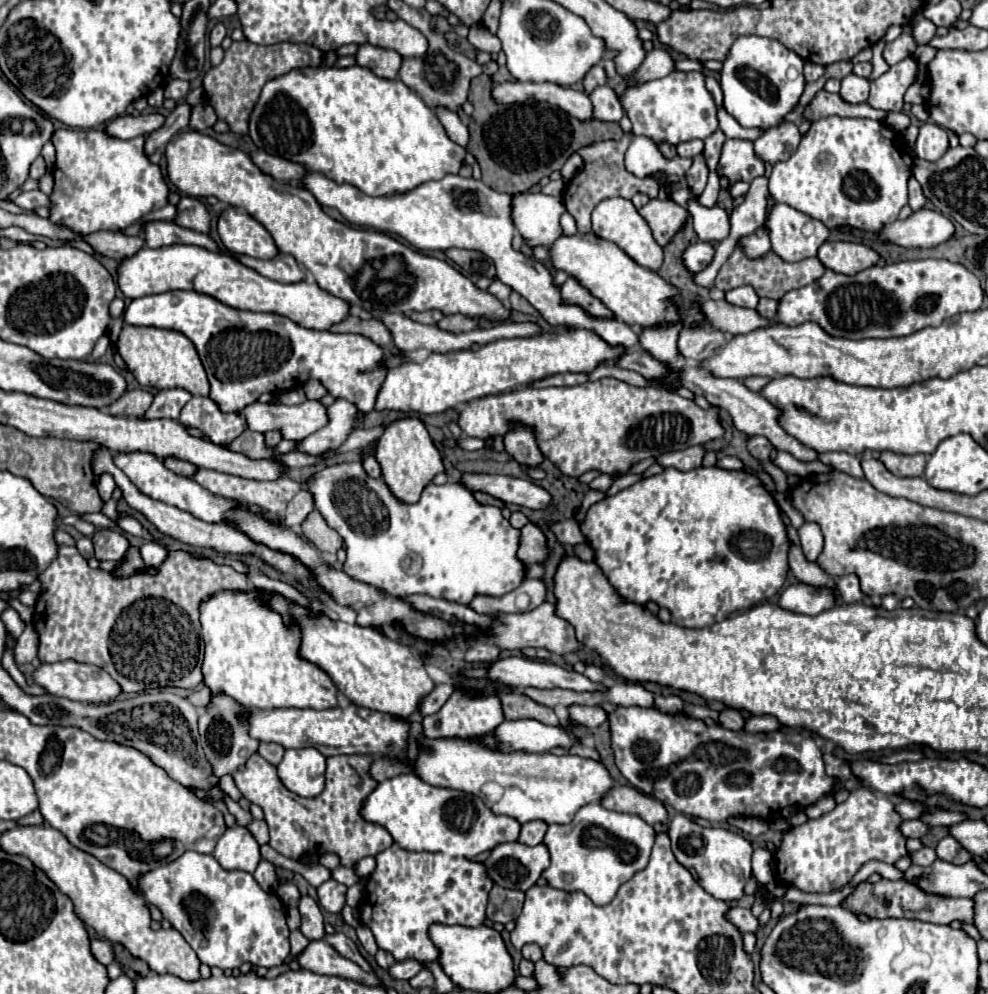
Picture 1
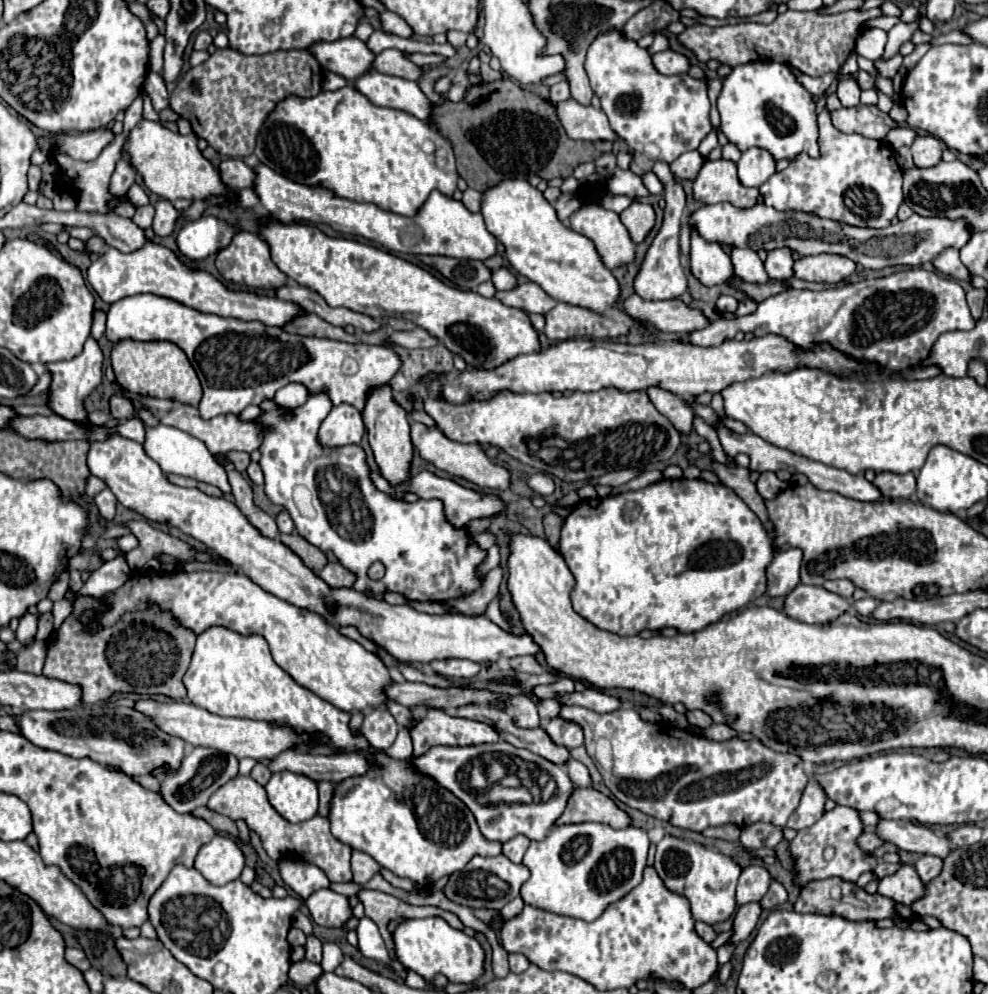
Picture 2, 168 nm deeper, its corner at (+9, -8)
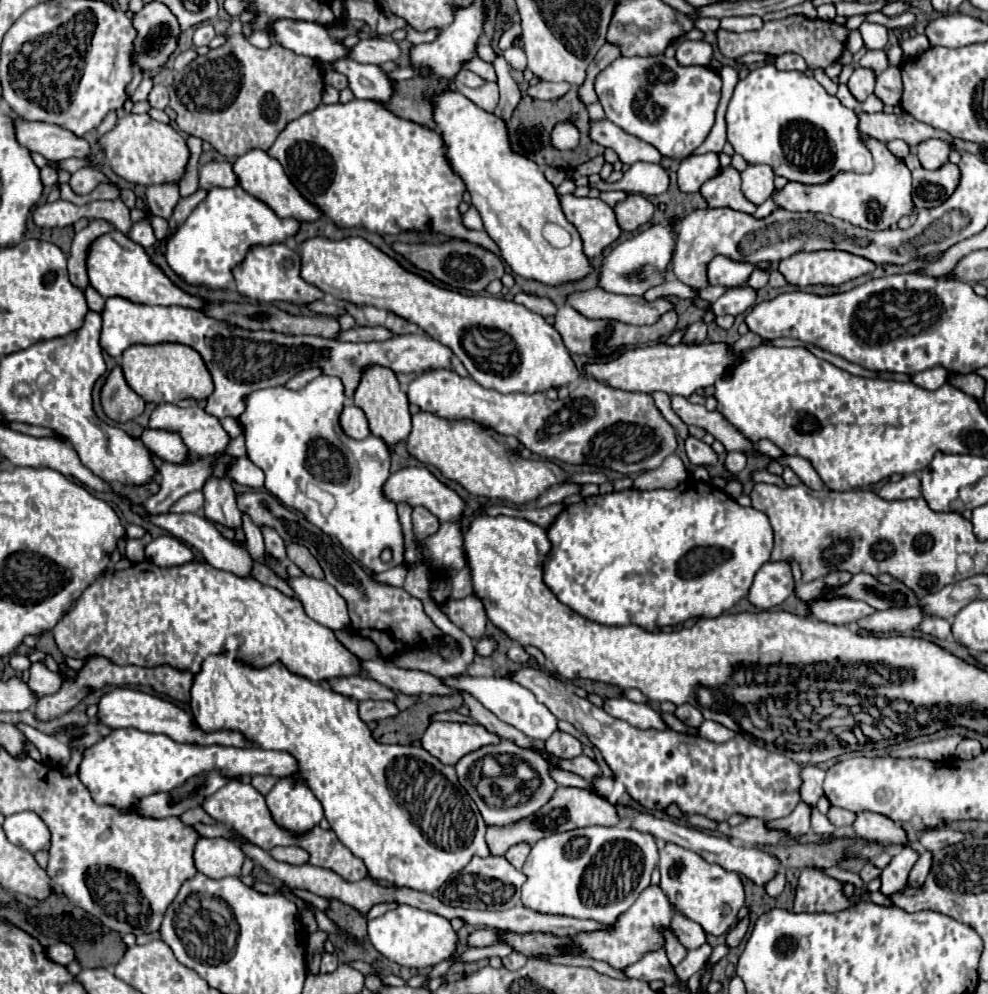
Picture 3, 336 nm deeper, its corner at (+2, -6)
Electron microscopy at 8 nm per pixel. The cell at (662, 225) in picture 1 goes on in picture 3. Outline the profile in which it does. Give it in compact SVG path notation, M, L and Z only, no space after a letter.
M631 193L631 195L627 195L625 201L617 203L613 211L615 211L617 223L623 231L637 231L639 227L643 227L645 223L649 223L653 219L655 207L651 205L651 201L647 197Z

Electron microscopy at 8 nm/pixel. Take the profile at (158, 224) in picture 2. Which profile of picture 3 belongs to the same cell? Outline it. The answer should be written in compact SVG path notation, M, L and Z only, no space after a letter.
M151 185L147 187L145 197L151 213L163 219L169 219L173 215L173 209L181 199L177 185Z

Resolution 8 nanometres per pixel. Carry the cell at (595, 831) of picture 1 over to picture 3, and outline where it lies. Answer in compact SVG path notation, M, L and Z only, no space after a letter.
M581 827L573 831L553 833L537 841L523 865L527 881L523 885L521 903L539 913L569 915L577 919L593 919L599 923L613 923L623 911L627 911L639 893L649 885L651 871L657 865L657 843L651 833L625 827Z

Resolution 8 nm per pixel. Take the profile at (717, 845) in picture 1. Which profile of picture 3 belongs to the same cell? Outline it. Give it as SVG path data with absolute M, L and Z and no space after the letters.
M663 843L661 851L661 889L667 893L669 901L673 901L675 909L689 917L691 921L697 921L705 933L713 935L725 935L737 921L737 913L741 905L745 903L745 891L741 877L733 871L723 869L721 865L707 863L701 855L683 849L675 843Z

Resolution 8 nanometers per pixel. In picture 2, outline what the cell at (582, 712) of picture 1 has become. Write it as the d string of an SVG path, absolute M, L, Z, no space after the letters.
M556 717L556 719L550 719L548 723L544 723L542 727L548 733L548 737L552 739L552 743L562 745L566 749L574 749L584 743L582 727L578 727L576 723L570 723L570 721Z

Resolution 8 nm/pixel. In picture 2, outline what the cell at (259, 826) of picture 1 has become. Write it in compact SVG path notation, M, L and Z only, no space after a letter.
M198 807L198 809L194 809L194 811L192 811L192 815L194 815L194 817L204 819L206 823L210 823L218 833L238 835L238 827L236 827L236 823L234 823L232 819L228 819L228 817L220 815L220 813L214 813L214 811L210 811L208 807Z

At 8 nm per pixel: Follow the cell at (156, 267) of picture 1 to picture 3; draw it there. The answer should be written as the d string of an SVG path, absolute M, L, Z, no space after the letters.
M111 229L105 233L105 237L99 237L91 249L89 249L89 259L87 259L87 273L89 273L89 283L97 289L99 295L107 297L123 297L133 303L147 303L147 305L179 305L187 309L197 309L201 311L207 301L183 291L177 287L161 267L157 267L151 257L147 255L145 247L139 243L131 241L127 235L119 233L117 229Z

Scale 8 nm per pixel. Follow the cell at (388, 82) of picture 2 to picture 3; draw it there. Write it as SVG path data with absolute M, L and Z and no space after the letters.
M341 59L333 65L325 65L325 69L335 69L349 79L349 87L357 99L375 99L375 101L391 101L395 93L395 81L377 67L377 65L363 65L353 59Z

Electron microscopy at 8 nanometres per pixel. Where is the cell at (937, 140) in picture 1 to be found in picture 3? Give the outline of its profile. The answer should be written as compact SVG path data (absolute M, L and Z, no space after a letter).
M929 139L917 147L917 157L925 169L939 169L949 159L949 143L943 139Z

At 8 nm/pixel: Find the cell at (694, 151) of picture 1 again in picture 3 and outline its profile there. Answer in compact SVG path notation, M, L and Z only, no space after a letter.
M717 153L689 155L679 163L679 189L681 191L699 191L699 187L719 173Z

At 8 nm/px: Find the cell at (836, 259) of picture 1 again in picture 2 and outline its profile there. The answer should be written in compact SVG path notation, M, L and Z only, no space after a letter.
M812 255L794 261L794 277L836 285L856 271L856 263L842 255Z

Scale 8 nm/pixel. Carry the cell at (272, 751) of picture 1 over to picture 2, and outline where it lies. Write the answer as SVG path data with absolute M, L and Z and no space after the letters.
M256 763L256 767L252 769L252 773L250 773L250 777L256 781L256 783L260 783L260 785L266 785L268 781L270 781L270 769L264 765L264 763Z

